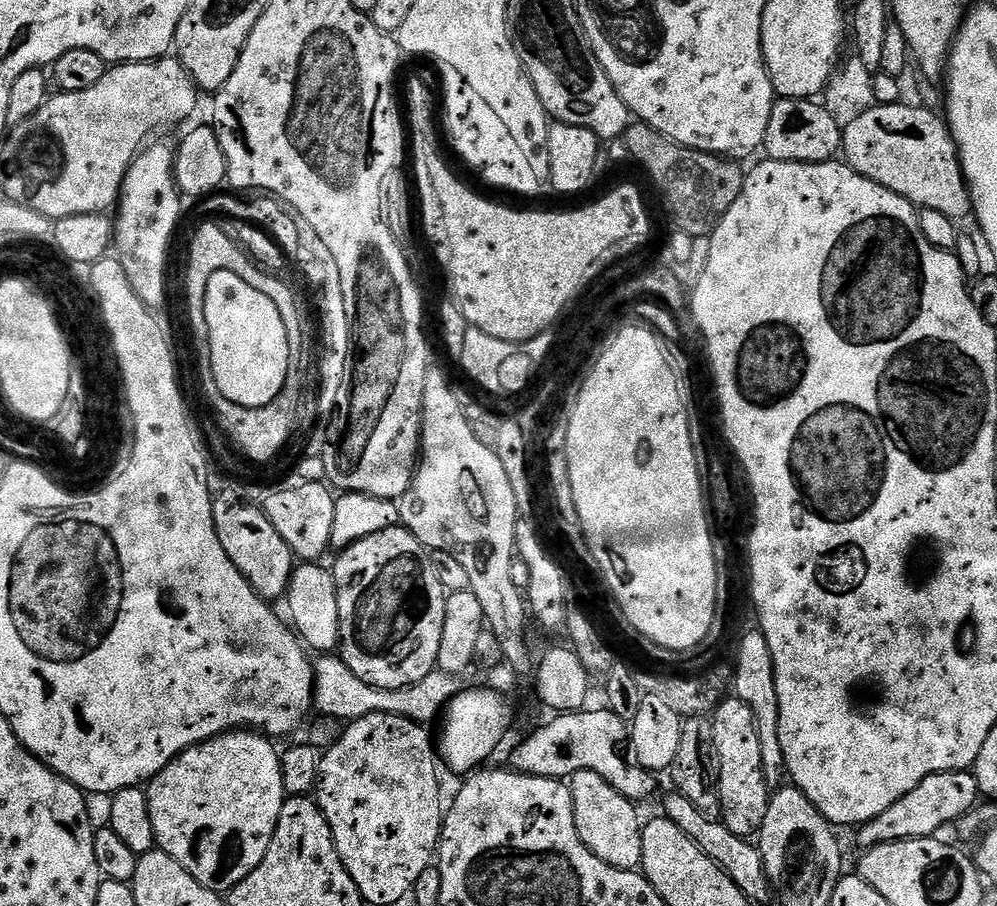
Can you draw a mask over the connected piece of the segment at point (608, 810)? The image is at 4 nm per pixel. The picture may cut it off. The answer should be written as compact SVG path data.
M593 772L574 774L570 777L570 787L574 806L574 822L584 845L595 856L602 858L602 862L606 862L610 866L621 868L627 872L639 869L642 862L642 819L640 820L639 814L636 813L637 805L622 794L618 794L618 790L614 790L614 786L610 786L610 782L606 782L606 778L598 778L598 774Z

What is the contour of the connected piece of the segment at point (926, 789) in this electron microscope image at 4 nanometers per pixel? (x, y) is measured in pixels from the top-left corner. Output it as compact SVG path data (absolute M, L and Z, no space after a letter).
M971 771L939 772L930 774L910 790L894 806L882 810L878 818L859 825L856 840L861 849L873 848L875 844L898 842L899 840L927 840L935 837L939 828L955 825L958 820L977 806L981 799L980 787Z

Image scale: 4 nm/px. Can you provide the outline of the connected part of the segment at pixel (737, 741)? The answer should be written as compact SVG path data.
M732 694L721 699L710 719L718 762L719 819L734 834L745 838L755 837L766 818L770 789L766 782L766 774L762 774L762 750L758 747L758 730L754 726L754 714L750 706L746 706L746 702Z

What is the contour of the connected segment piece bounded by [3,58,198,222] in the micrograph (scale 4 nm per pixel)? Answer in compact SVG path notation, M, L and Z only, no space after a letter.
M161 58L155 62L145 62L143 64L117 64L109 67L107 74L102 78L102 82L90 86L90 90L62 92L58 97L48 98L48 101L33 116L27 116L25 120L19 121L3 141L3 144L5 143L3 195L22 206L30 206L30 210L41 212L54 222L67 216L90 216L107 213L109 211L107 208L110 207L109 209L111 209L117 203L120 197L120 187L126 178L128 168L145 147L146 141L149 139L147 136L151 132L158 131L159 128L168 128L171 124L180 124L183 120L190 119L196 112L196 96L198 97L196 83L192 81L188 71L180 65L179 59Z

